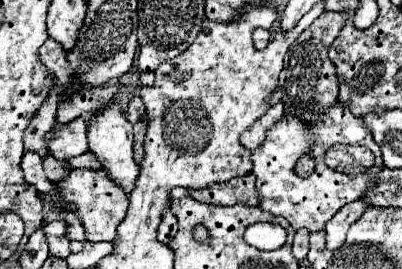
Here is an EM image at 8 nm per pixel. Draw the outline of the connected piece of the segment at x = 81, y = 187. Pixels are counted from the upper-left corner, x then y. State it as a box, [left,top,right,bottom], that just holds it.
[40,170,128,242]

